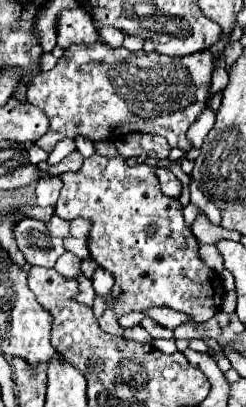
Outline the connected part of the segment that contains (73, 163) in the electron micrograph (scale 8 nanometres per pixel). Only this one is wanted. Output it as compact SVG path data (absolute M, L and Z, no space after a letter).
M73 150L67 158L63 158L59 164L55 164L55 166L47 166L47 162L43 161L37 165L41 170L49 170L53 176L59 176L61 172L67 172L67 170L79 170L79 166L83 164L83 156L81 156L81 152L77 152L77 150Z

